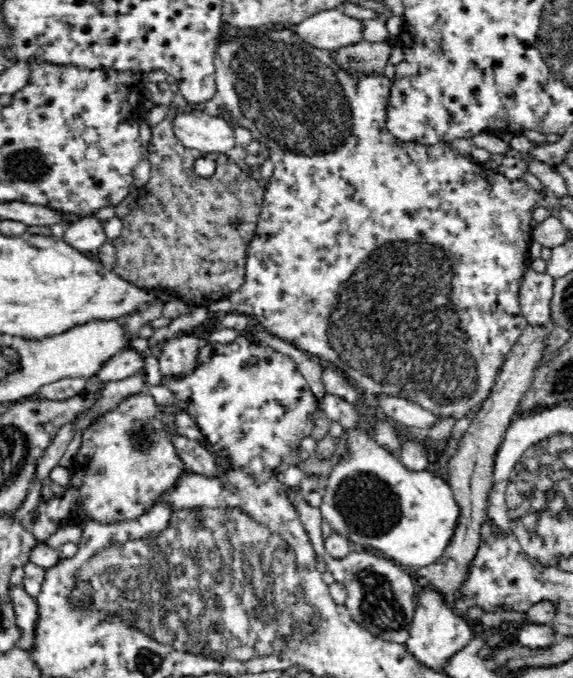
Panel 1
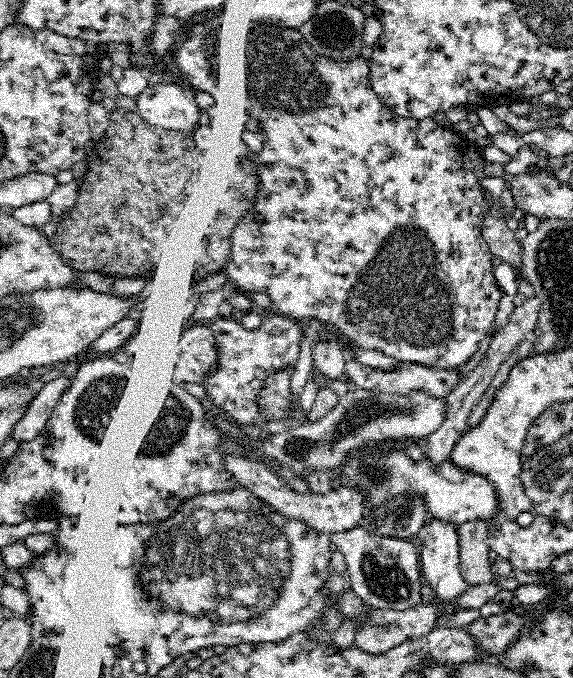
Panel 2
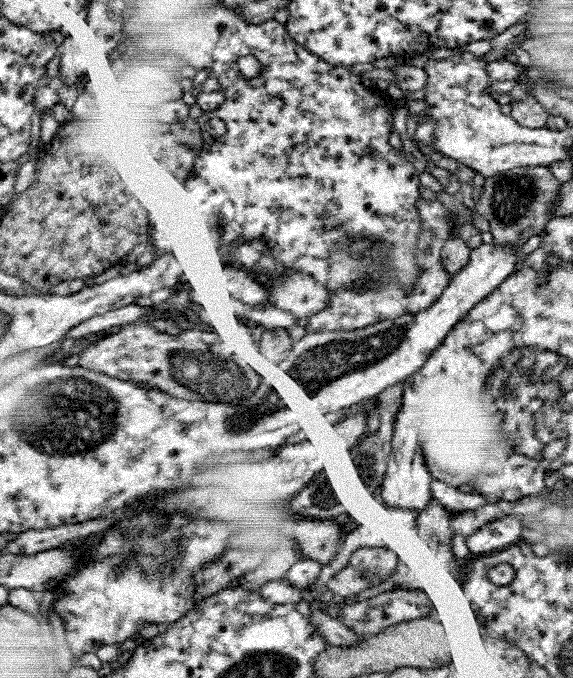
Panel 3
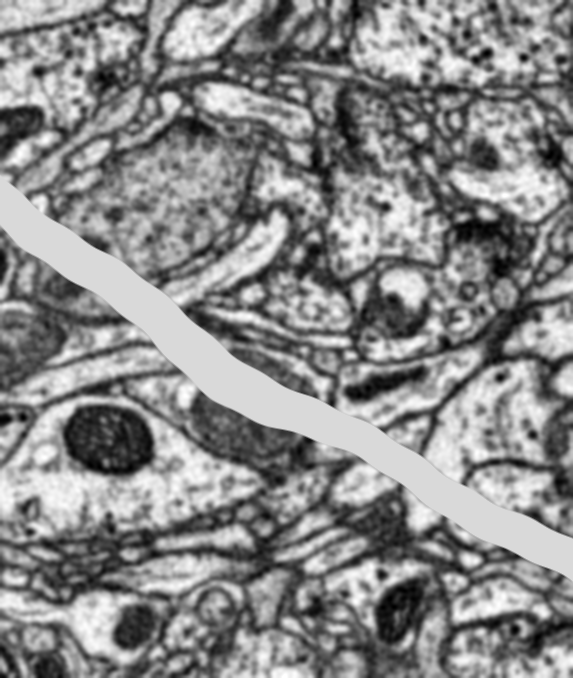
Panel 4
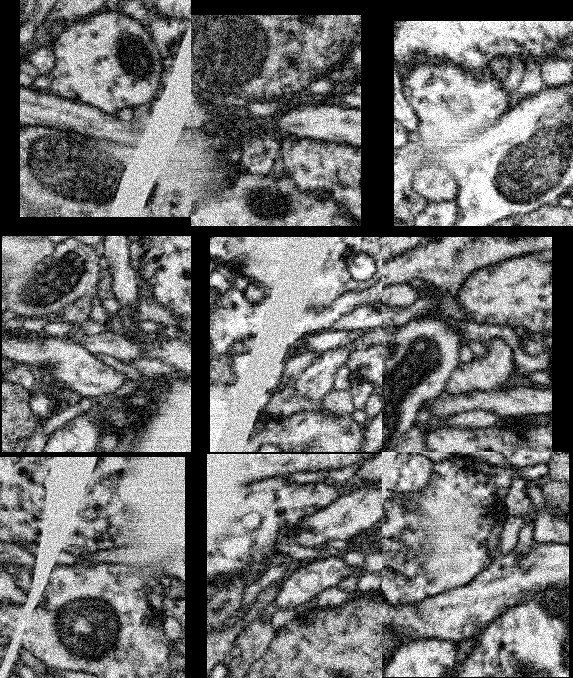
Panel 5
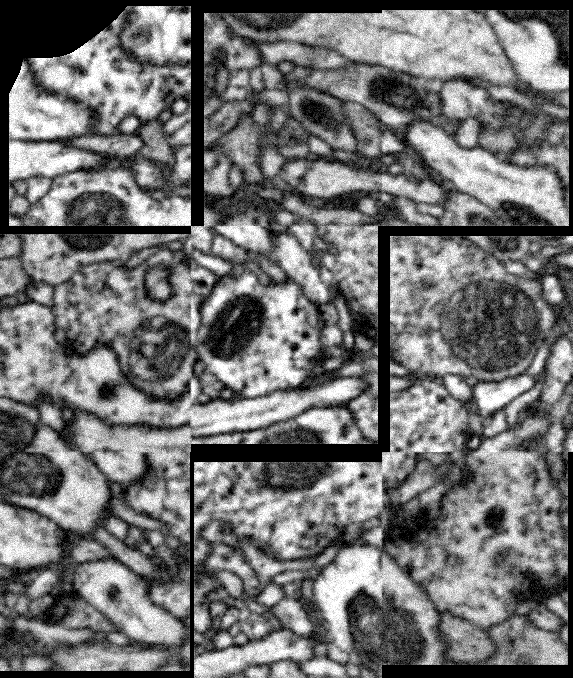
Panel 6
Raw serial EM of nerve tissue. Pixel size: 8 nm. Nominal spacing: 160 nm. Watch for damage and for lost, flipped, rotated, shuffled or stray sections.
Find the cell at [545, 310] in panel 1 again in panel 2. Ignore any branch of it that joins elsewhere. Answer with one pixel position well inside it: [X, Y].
[503, 242]

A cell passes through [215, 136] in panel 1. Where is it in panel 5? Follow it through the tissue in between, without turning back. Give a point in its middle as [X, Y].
[70, 364]

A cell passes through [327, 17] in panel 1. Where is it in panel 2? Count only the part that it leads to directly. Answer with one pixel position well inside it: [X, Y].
[290, 10]

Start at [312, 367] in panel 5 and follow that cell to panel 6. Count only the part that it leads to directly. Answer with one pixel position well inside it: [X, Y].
[288, 673]

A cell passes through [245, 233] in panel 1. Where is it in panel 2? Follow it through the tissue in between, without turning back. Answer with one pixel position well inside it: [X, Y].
[141, 214]

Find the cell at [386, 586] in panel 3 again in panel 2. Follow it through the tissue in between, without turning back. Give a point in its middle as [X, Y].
[473, 536]

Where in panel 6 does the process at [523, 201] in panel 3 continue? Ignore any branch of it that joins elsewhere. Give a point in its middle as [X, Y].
[8, 280]

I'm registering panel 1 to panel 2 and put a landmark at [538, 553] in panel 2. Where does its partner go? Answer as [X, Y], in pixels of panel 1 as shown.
[530, 592]

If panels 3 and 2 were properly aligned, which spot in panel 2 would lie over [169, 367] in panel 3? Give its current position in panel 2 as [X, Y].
[240, 390]

